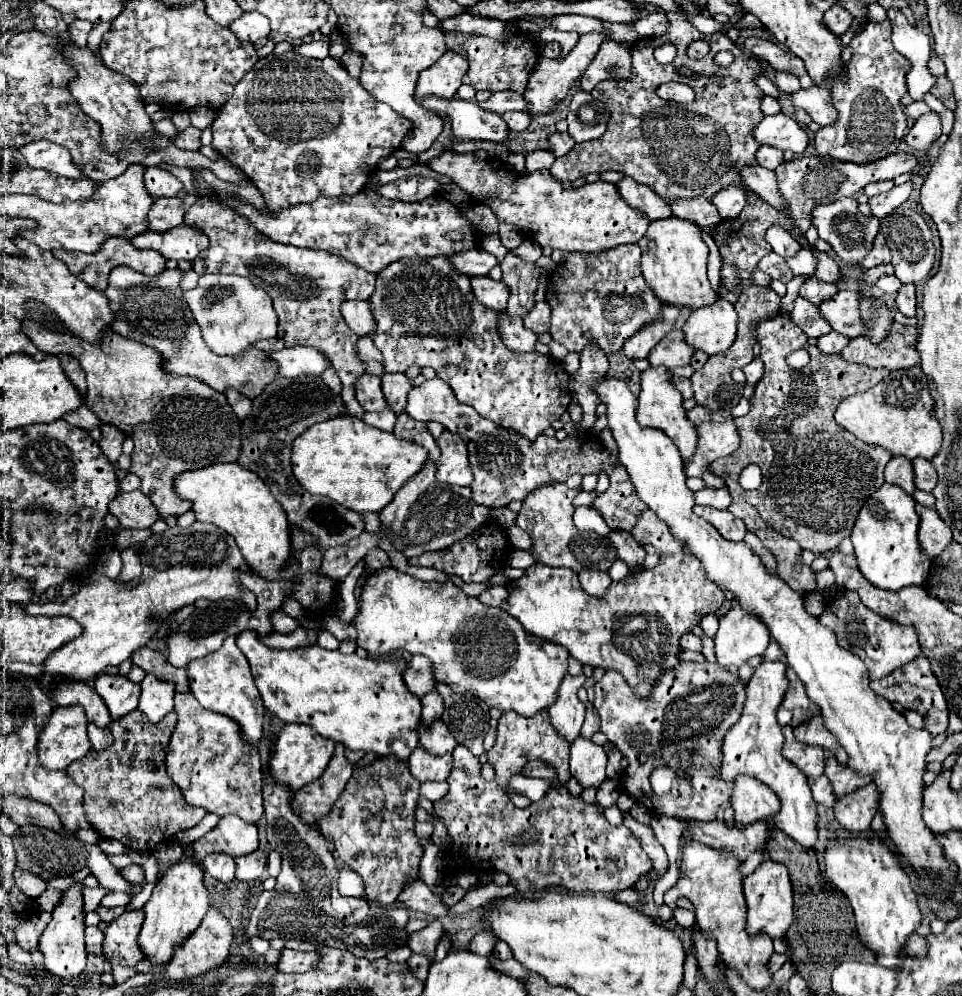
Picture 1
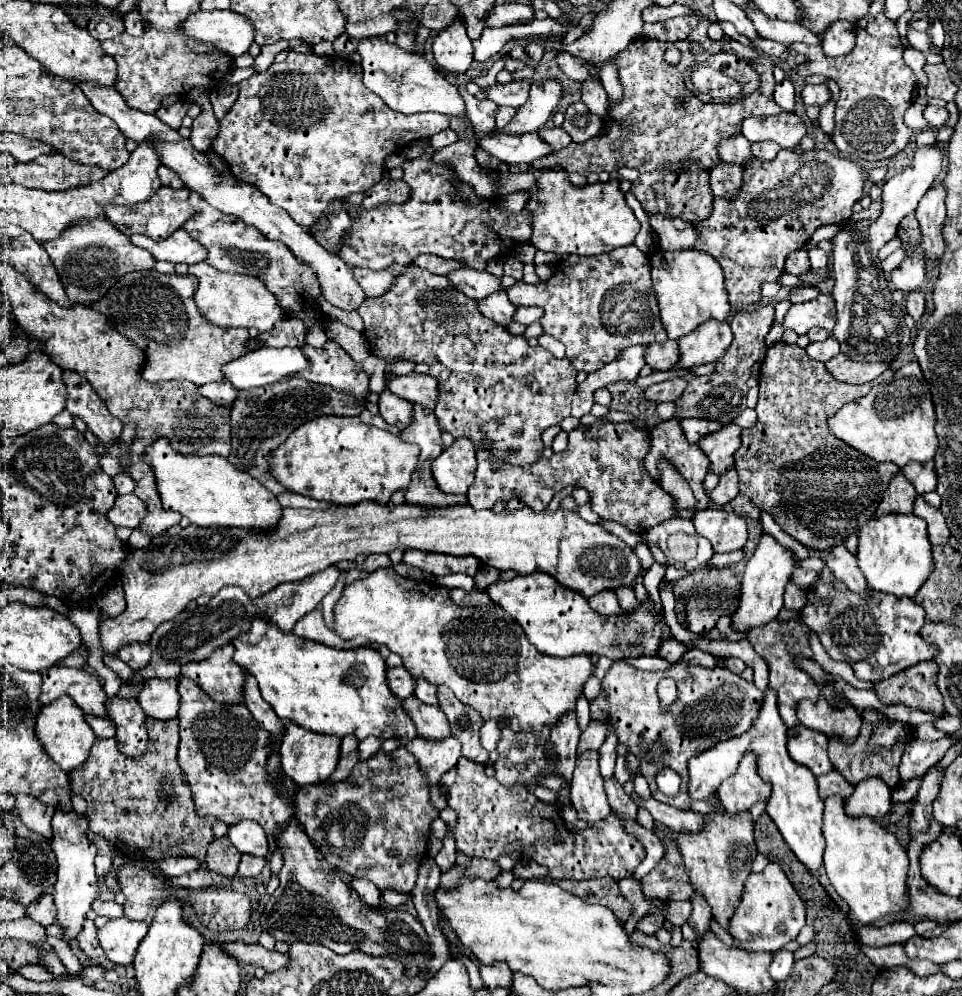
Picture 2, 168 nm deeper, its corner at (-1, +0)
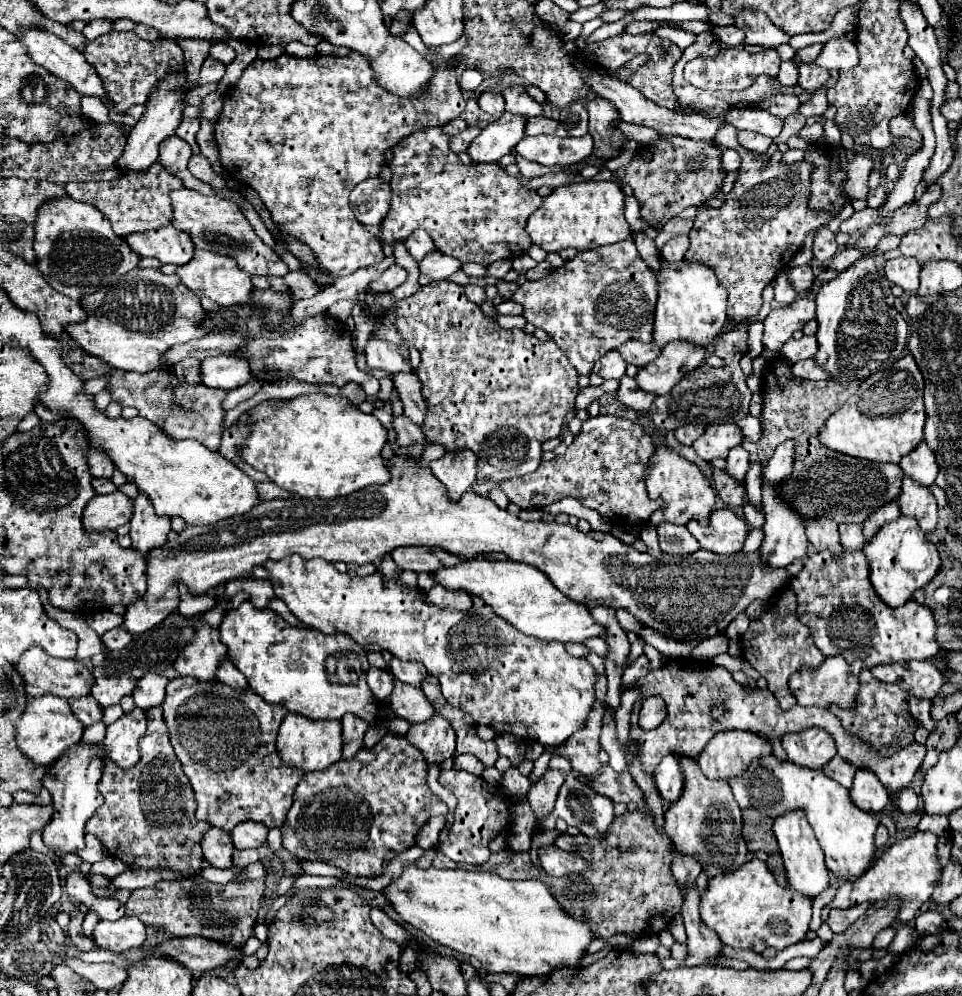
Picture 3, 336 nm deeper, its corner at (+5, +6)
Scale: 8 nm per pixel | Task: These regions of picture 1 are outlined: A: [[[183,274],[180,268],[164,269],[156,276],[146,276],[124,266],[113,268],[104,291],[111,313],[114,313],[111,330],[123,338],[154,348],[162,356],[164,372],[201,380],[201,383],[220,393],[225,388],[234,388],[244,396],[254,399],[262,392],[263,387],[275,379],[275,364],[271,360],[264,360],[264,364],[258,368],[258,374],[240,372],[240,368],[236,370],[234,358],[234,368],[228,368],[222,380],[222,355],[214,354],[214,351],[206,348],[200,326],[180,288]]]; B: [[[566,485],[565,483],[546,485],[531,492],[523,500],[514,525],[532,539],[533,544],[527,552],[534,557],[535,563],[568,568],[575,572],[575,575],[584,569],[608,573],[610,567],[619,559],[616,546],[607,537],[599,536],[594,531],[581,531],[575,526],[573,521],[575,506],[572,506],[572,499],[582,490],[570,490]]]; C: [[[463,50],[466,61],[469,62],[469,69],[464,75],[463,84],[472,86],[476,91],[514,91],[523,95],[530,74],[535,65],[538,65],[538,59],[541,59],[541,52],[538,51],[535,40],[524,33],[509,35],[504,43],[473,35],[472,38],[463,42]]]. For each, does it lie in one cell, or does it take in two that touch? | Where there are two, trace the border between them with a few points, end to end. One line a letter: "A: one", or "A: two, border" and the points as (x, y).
A: one
B: one
C: one

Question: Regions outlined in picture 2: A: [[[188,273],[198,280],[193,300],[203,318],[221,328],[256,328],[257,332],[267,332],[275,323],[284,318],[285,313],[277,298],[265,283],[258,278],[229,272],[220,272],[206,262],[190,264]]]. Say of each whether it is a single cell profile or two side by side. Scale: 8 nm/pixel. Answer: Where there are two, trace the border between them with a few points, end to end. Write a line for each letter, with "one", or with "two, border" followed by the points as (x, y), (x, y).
A: one

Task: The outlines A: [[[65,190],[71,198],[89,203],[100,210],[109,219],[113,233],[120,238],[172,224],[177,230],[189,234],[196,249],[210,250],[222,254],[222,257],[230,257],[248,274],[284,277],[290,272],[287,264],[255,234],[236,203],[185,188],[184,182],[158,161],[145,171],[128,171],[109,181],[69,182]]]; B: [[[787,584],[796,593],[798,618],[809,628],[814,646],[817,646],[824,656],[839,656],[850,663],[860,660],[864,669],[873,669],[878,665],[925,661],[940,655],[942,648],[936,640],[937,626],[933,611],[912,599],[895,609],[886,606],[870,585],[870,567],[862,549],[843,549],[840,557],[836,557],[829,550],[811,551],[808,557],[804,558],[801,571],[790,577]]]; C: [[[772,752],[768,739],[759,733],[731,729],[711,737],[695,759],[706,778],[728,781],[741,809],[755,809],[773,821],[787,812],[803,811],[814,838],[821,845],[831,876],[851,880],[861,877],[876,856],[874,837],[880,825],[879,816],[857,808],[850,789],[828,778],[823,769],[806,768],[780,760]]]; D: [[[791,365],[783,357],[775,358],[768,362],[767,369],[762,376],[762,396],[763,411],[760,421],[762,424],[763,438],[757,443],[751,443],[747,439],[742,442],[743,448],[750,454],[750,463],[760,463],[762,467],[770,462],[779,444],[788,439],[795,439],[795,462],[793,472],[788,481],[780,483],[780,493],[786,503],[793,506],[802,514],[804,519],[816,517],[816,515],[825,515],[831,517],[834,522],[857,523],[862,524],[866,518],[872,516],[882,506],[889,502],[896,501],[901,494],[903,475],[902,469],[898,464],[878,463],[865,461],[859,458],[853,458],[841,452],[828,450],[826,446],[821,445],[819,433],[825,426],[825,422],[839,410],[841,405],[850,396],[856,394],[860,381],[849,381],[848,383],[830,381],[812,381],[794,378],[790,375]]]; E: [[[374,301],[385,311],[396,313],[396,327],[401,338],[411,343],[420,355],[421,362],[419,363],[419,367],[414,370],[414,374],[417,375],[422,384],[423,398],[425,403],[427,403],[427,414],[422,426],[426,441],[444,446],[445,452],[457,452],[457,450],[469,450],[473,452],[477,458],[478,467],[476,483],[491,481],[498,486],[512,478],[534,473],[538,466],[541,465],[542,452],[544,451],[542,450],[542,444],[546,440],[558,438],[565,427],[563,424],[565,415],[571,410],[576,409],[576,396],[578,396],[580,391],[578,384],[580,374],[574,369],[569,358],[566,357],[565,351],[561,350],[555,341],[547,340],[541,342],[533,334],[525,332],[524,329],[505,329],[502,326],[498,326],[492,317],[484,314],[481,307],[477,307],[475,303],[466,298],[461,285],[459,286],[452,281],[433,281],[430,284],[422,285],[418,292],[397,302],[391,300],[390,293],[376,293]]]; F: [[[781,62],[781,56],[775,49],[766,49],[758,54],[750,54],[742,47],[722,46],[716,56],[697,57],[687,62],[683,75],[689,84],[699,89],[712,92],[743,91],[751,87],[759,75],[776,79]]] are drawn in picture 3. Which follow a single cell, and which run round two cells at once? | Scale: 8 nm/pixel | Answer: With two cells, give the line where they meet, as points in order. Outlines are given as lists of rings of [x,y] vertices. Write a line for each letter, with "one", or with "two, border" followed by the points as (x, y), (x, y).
A: two, border (183, 187), (174, 190), (169, 195), (172, 207), (171, 223)
B: one
C: two, border (771, 754), (766, 753), (760, 756), (742, 773), (732, 776), (727, 780)
D: one
E: one
F: one

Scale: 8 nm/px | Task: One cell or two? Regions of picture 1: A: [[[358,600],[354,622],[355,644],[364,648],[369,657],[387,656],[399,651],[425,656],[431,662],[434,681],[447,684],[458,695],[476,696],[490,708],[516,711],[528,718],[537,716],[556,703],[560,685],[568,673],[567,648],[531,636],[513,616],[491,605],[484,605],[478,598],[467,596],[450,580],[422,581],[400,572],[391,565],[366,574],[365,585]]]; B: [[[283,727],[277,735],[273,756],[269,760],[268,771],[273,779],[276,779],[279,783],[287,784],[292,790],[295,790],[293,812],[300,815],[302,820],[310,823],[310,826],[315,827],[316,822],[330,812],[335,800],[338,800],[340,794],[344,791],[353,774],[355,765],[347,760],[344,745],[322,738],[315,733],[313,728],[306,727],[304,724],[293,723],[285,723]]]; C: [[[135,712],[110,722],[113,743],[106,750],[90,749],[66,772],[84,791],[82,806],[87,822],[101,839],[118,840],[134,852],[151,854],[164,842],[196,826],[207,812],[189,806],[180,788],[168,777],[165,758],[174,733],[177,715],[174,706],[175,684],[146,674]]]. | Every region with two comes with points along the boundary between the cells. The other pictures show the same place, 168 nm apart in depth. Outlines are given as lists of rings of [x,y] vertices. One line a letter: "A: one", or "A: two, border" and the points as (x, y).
A: one
B: two, border (336, 743), (333, 754), (322, 774), (295, 792)
C: two, border (137, 710), (153, 723), (160, 721), (170, 711), (174, 711)

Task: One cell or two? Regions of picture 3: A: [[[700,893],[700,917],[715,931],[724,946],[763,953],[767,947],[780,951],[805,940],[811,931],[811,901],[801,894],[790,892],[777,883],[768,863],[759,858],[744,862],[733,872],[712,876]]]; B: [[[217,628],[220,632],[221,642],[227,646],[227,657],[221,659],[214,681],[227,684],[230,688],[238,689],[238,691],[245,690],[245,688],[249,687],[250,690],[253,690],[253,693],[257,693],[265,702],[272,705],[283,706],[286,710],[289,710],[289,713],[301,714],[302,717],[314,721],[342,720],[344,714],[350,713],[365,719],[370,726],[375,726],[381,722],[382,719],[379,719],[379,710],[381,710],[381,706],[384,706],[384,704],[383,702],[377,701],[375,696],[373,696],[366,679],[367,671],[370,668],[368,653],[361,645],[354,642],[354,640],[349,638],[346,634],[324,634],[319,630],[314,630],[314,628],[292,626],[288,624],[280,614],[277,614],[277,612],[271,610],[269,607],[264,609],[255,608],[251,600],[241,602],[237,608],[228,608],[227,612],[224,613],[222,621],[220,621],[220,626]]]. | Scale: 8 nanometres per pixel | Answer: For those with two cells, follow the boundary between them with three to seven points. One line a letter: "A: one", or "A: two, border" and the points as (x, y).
A: one
B: two, border (227, 656), (244, 675), (248, 686)

